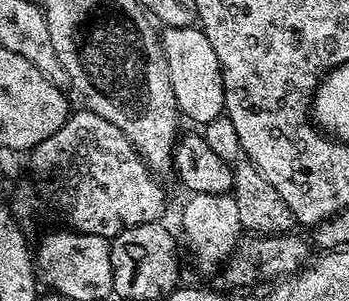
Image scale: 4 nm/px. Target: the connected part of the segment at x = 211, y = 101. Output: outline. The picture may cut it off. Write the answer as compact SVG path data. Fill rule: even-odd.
M194 25L187 28L166 28L161 42L165 61L169 65L169 81L173 84L173 97L177 97L179 114L184 120L192 119L198 125L206 125L218 115L224 114L223 67L217 61L217 52L209 45L203 28Z

